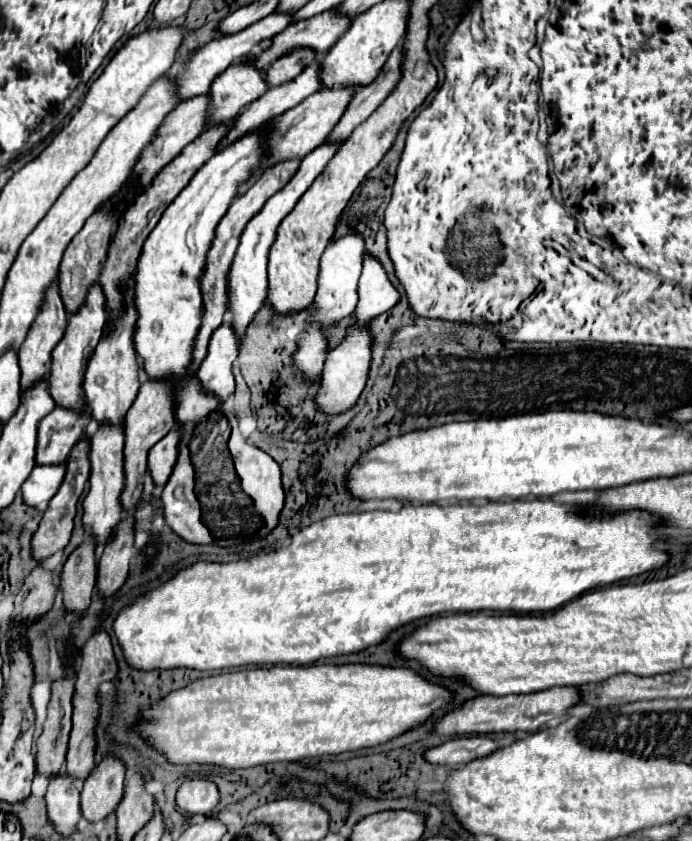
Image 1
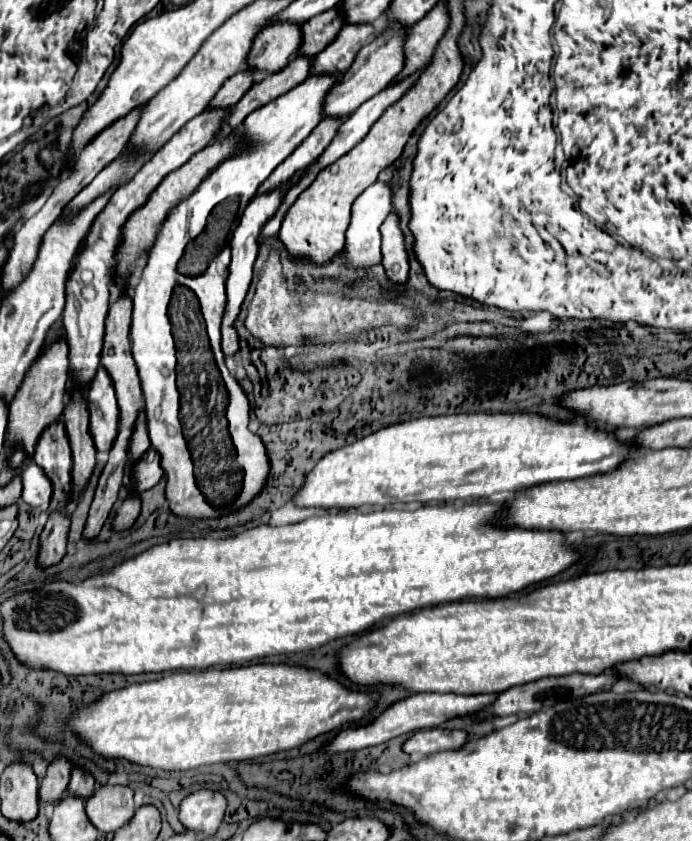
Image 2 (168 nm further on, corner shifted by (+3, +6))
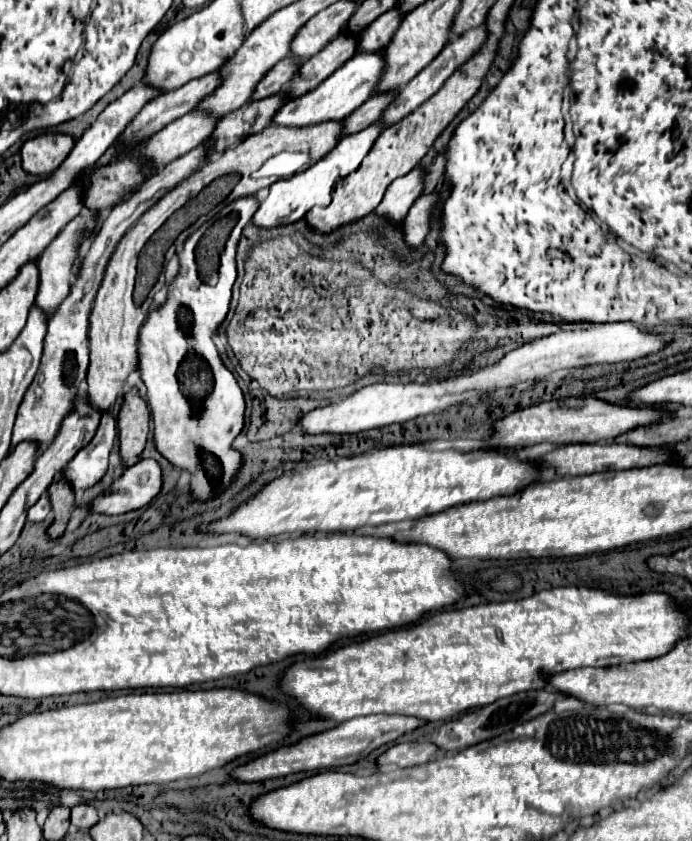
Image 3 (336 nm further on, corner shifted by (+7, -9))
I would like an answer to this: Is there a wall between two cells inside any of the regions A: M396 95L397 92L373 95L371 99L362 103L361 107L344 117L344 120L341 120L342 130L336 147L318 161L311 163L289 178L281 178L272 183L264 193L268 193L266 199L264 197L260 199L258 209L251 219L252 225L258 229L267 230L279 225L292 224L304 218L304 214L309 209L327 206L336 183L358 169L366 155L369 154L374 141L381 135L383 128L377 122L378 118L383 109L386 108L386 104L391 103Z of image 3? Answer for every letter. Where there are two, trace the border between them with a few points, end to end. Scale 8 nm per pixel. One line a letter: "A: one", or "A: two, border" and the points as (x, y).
A: two, border (376, 122), (357, 131), (339, 140)

